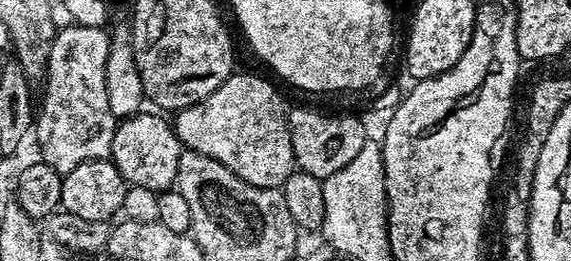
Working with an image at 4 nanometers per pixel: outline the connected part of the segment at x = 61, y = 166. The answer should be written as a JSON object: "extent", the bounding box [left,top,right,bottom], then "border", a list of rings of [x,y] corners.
{"extent":[33,24,117,174],"border":[[[68,24],[60,29],[49,52],[47,77],[42,83],[43,103],[39,102],[34,115],[33,137],[39,141],[38,157],[58,174],[68,174],[77,164],[110,159],[117,119],[109,108],[109,92],[105,84],[105,60],[109,56],[111,40],[104,27],[83,27]]]}

